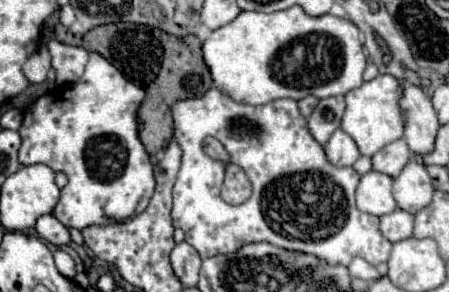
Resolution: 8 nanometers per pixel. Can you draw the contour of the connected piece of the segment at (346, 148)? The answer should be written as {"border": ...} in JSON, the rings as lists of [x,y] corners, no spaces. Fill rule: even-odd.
{"border":[[[341,128],[333,132],[333,136],[329,138],[327,146],[325,146],[325,154],[329,158],[329,162],[333,162],[335,166],[353,166],[353,162],[361,156],[359,148],[355,144],[355,140],[345,134]]]}

